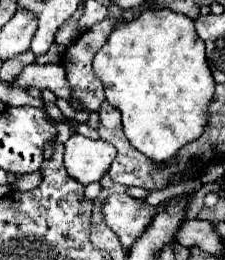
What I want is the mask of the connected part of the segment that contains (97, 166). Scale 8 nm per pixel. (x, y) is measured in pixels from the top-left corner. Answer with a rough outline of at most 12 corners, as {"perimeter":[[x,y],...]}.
{"perimeter":[[72,133],[64,165],[90,185],[104,177],[114,145]]}

